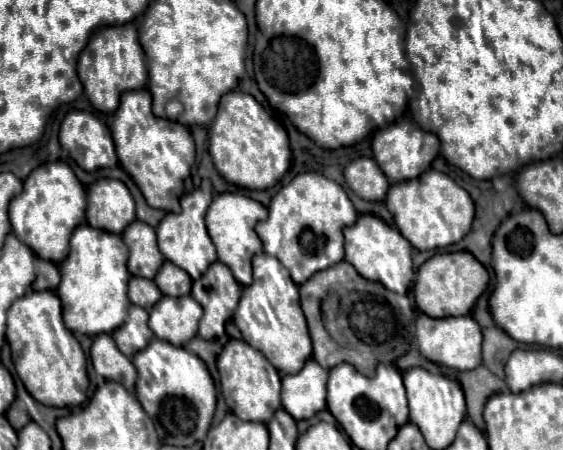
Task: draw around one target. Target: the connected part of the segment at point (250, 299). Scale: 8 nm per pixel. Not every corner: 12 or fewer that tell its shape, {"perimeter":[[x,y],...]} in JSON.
{"perimeter":[[255,256],[233,320],[279,372],[311,356],[299,288]]}

